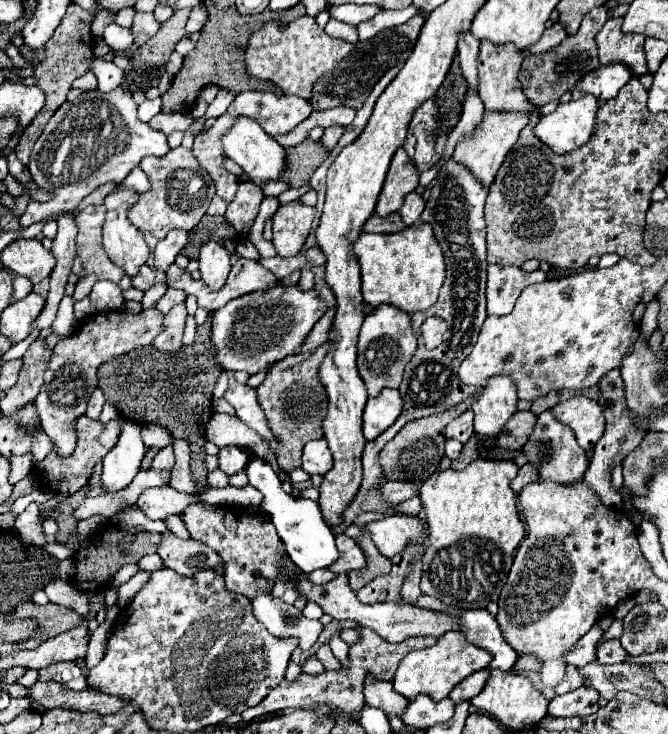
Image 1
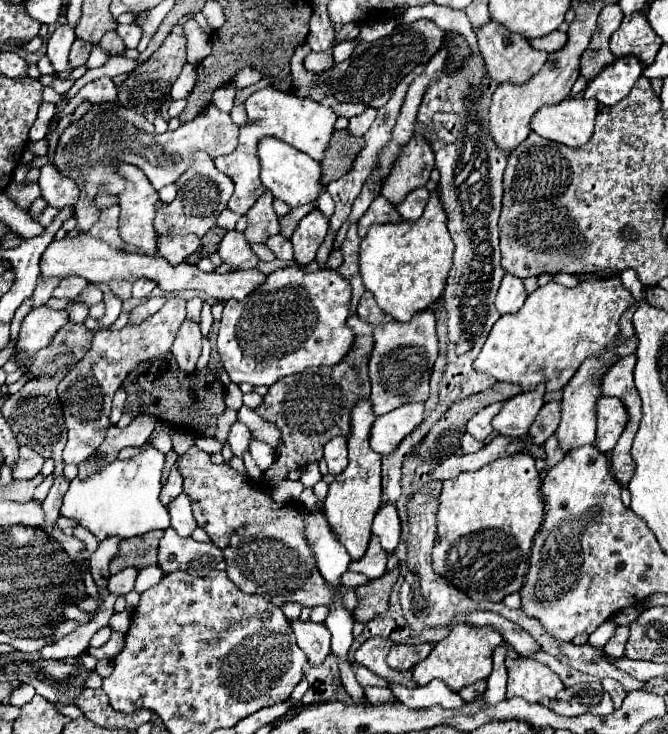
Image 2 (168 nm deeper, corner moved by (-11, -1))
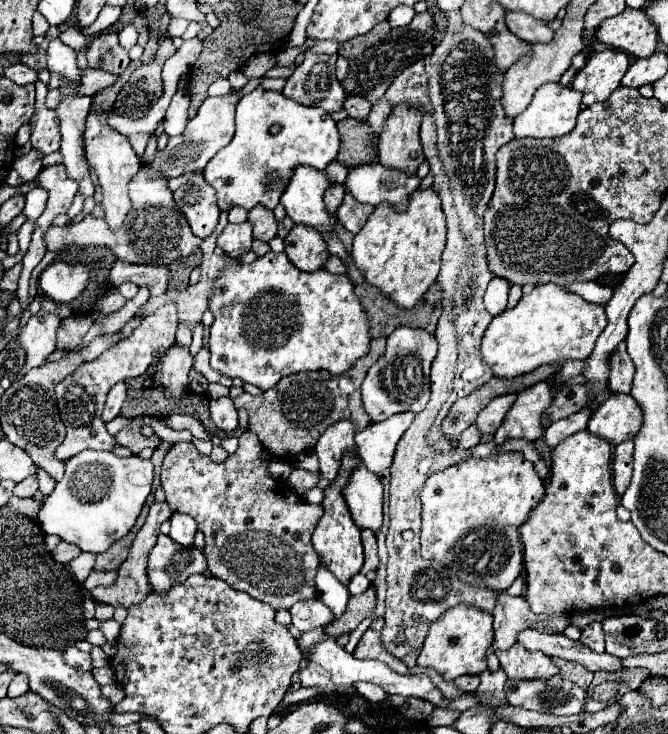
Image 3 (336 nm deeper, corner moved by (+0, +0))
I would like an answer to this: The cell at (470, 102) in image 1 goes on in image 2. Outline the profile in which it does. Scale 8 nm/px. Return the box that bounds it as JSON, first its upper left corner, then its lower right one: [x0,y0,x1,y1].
[399,3,477,49]

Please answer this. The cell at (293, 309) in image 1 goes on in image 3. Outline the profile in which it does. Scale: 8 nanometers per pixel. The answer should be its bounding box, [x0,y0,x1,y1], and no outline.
[210,252,368,390]

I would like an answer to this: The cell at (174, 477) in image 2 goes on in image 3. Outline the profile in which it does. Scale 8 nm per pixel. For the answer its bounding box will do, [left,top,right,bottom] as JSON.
[90,502,172,606]

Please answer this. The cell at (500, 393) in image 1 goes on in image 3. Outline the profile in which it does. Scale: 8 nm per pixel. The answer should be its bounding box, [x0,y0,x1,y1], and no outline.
[494,382,552,442]

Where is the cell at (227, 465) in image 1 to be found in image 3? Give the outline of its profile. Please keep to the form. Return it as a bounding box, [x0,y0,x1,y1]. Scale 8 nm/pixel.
[210,398,238,434]

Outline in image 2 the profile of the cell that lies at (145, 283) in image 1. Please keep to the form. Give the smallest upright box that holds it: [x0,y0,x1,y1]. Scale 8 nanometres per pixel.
[133,279,155,299]

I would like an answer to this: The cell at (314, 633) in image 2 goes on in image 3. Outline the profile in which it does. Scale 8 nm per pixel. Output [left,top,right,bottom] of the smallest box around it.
[296,628,444,704]

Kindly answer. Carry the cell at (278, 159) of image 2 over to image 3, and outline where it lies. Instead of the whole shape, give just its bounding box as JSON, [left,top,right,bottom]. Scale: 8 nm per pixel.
[280,164,336,232]

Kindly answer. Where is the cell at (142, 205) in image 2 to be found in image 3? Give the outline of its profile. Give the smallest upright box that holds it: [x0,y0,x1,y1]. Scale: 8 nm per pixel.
[84,112,142,230]

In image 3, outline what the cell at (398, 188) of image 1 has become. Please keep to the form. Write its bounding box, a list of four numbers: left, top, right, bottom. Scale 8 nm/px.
[378,104,424,176]

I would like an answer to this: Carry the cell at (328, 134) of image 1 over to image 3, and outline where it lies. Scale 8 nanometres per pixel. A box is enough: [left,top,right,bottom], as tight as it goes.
[344,96,372,122]

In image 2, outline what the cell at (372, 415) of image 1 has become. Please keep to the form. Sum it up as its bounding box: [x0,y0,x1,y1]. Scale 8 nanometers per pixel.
[371,403,423,455]

